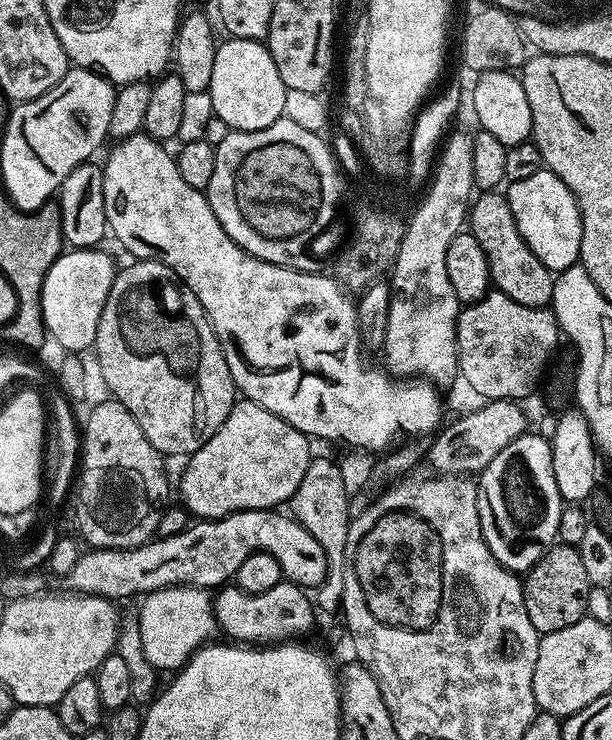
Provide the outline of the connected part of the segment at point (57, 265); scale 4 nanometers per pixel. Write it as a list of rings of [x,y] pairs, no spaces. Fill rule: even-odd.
[[[103,247],[72,248],[61,251],[60,256],[50,266],[50,270],[44,279],[42,288],[42,312],[44,314],[44,326],[49,337],[52,336],[61,344],[65,353],[84,354],[96,343],[98,334],[98,322],[102,318],[102,310],[106,306],[106,298],[110,294],[110,286],[114,282],[118,271],[118,264],[112,261],[108,252],[103,252]]]

